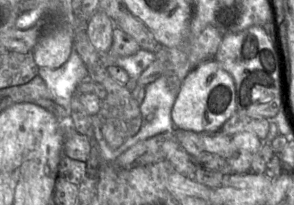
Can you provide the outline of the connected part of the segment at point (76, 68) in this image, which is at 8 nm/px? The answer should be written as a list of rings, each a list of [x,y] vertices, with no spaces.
[[[74,49],[63,66],[57,69],[40,67],[38,76],[52,94],[52,101],[68,110],[68,116],[70,116],[70,102],[77,93],[78,84],[90,77],[87,67]]]

